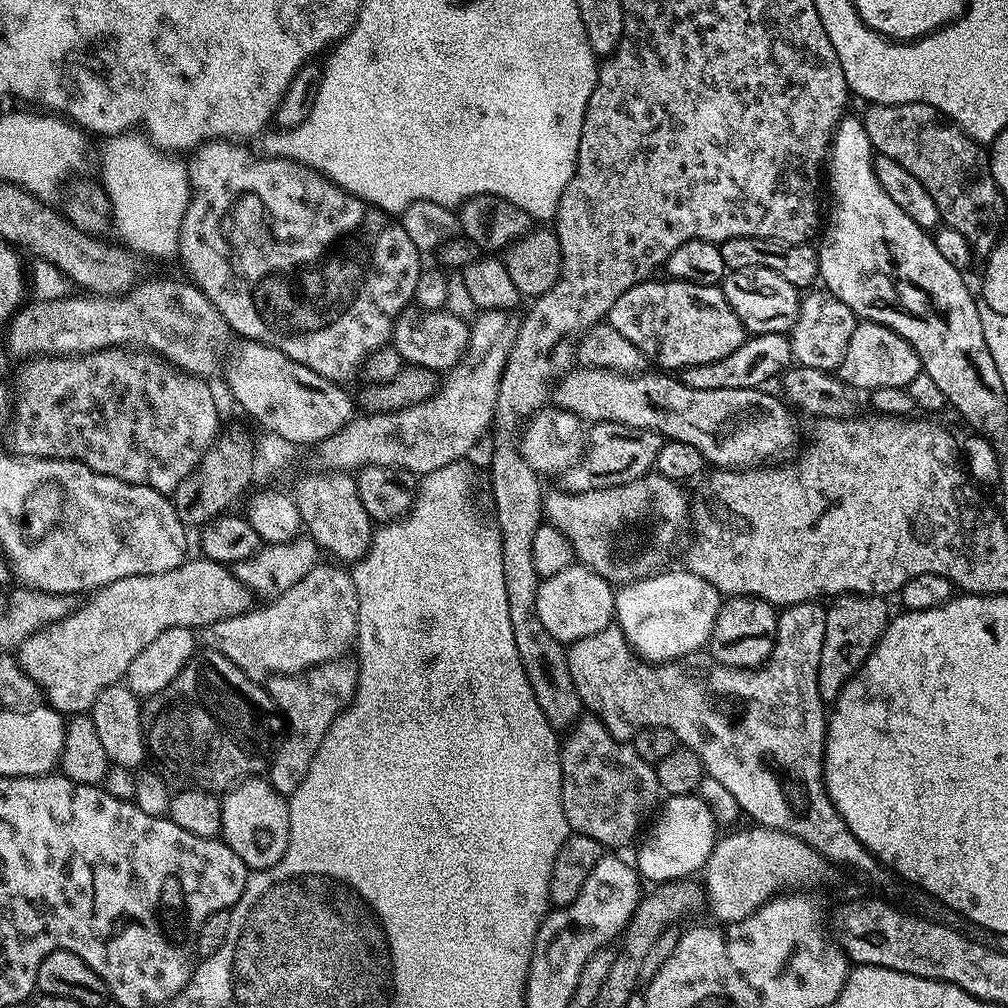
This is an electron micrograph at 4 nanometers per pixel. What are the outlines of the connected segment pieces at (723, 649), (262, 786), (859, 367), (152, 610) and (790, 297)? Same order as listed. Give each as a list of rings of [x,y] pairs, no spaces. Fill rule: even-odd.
[[[730,596],[721,603],[714,630],[706,645],[708,655],[722,666],[758,668],[768,660],[776,641],[777,609],[757,596]]]
[[[244,778],[223,793],[222,826],[224,843],[242,858],[249,870],[272,868],[283,858],[290,842],[290,814],[285,796],[264,778]]]
[[[869,320],[857,323],[850,346],[842,358],[838,375],[849,389],[900,388],[907,389],[921,371],[918,354],[894,330]]]
[[[203,558],[185,559],[174,570],[149,576],[118,578],[104,588],[97,588],[79,605],[76,612],[60,621],[54,621],[26,638],[18,649],[20,666],[34,682],[38,682],[43,699],[55,712],[61,714],[91,713],[98,694],[102,694],[111,684],[121,683],[130,670],[130,662],[162,634],[171,628],[191,628],[202,630],[207,624],[218,622],[227,616],[237,616],[253,607],[252,591],[232,573],[231,567]]]
[[[765,268],[731,270],[724,276],[722,287],[726,294],[726,302],[730,302],[730,310],[738,314],[745,333],[761,336],[791,332],[798,318],[802,292],[790,282],[786,282],[782,274]]]

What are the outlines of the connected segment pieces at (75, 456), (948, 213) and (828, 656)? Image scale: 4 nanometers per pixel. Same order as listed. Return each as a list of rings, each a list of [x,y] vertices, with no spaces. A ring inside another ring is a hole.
[[[103,348],[85,356],[34,356],[23,361],[16,372],[14,399],[11,401],[11,417],[7,426],[6,438],[13,453],[17,456],[37,456],[55,460],[77,460],[98,474],[118,478],[127,484],[150,486],[154,490],[171,494],[187,476],[200,465],[200,459],[208,453],[208,447],[216,441],[220,428],[220,412],[216,409],[216,396],[207,379],[189,376],[186,372],[160,359],[159,356],[143,350],[130,348]]]
[[[869,103],[865,108],[868,109],[862,112],[862,119],[866,126],[866,134],[870,134],[873,149],[881,156],[894,158],[898,166],[910,170],[910,174],[914,174],[914,178],[918,178],[918,182],[926,186],[930,198],[934,198],[934,206],[938,206],[941,221],[958,234],[962,234],[977,257],[987,257],[1006,228],[1004,225],[1006,198],[994,182],[989,153],[976,140],[971,140],[954,121],[929,104]]]
[[[849,592],[835,597],[827,605],[826,638],[822,638],[822,658],[818,662],[821,700],[835,701],[849,678],[866,662],[890,619],[888,602],[883,596],[863,596],[857,592]]]

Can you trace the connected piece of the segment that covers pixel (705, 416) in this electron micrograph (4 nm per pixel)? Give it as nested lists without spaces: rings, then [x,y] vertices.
[[[583,366],[573,367],[564,373],[559,380],[556,381],[550,396],[554,401],[555,407],[565,408],[567,412],[573,412],[575,416],[579,416],[584,422],[618,422],[626,426],[634,426],[635,428],[645,428],[646,430],[654,430],[658,435],[670,440],[678,442],[687,442],[690,446],[694,446],[694,450],[698,450],[705,458],[709,465],[715,466],[720,470],[739,470],[742,468],[755,468],[763,466],[769,462],[775,461],[777,458],[784,458],[789,455],[788,451],[796,444],[796,420],[793,409],[779,395],[771,396],[768,390],[764,388],[743,388],[742,390],[694,390],[690,386],[686,386],[675,375],[665,374],[663,371],[645,370],[639,374],[629,374],[626,372],[611,372],[610,370],[602,370],[601,368],[586,368]]]

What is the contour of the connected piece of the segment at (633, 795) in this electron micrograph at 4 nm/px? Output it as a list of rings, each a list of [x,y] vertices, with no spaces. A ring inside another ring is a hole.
[[[591,714],[581,715],[576,723],[567,729],[565,736],[568,737],[565,740],[563,737],[560,744],[560,765],[562,766],[562,794],[560,797],[569,829],[575,835],[594,838],[594,842],[598,842],[601,849],[604,850],[620,850],[616,848],[626,847],[632,839],[635,841],[641,835],[649,819],[648,811],[652,807],[653,811],[661,799],[662,793],[655,767],[647,764],[642,758],[638,758],[631,743],[615,740],[610,730],[606,730],[604,723]]]

